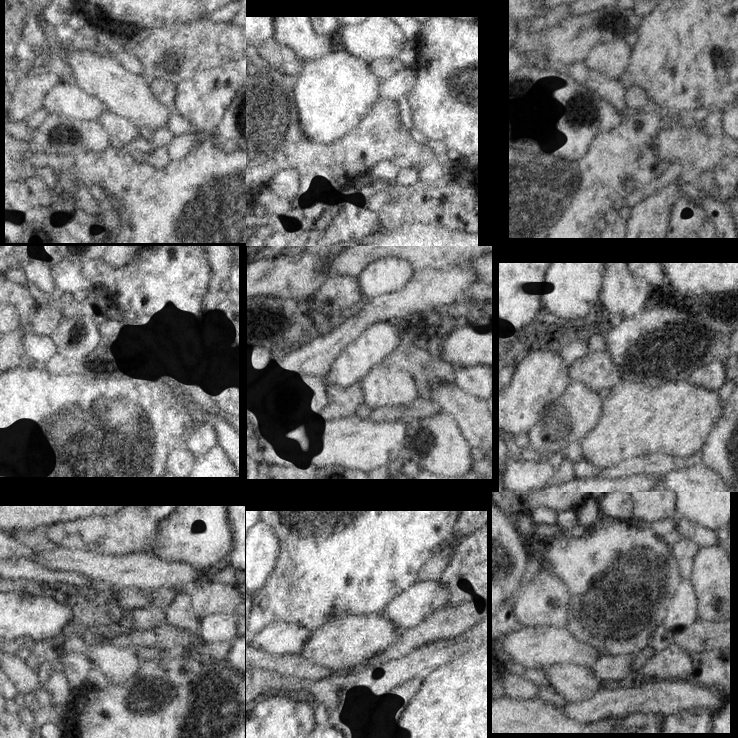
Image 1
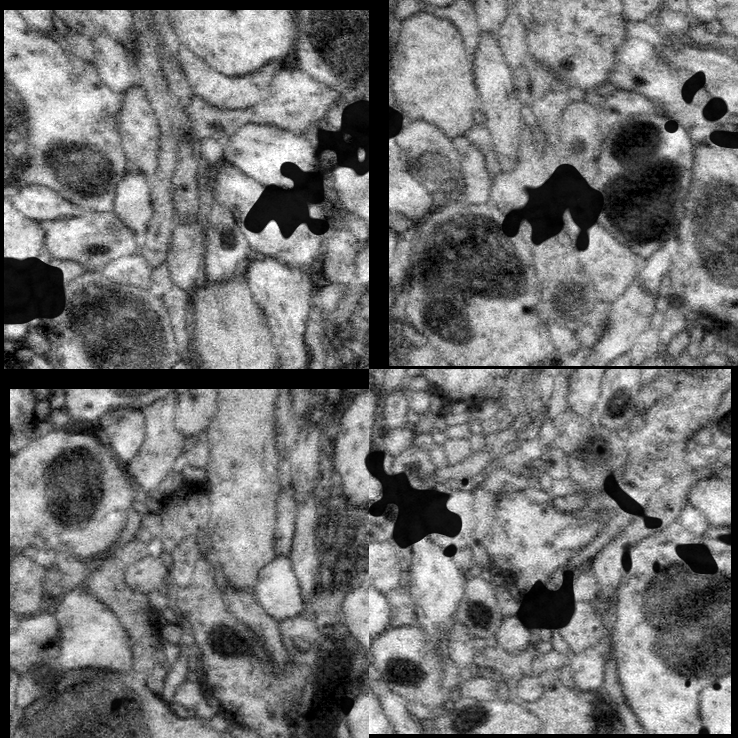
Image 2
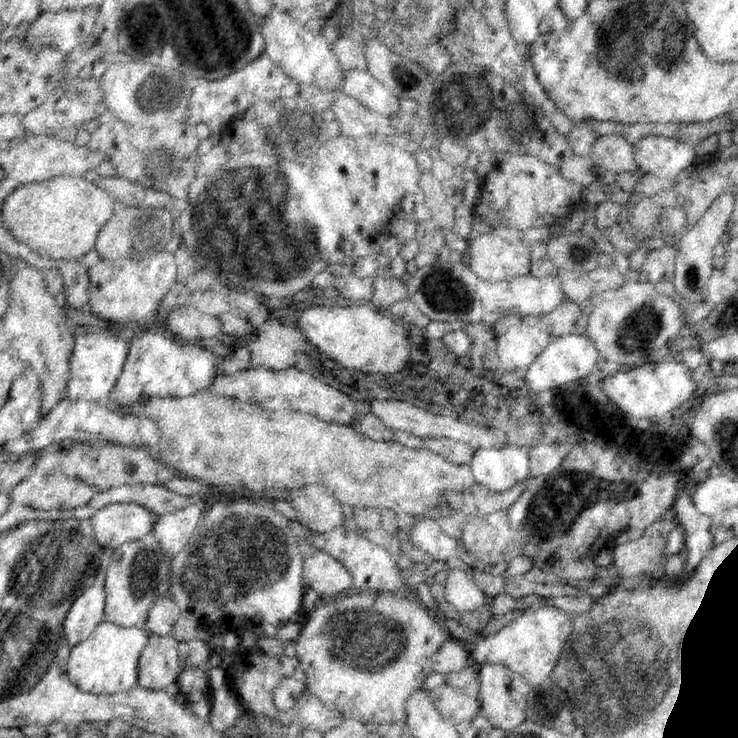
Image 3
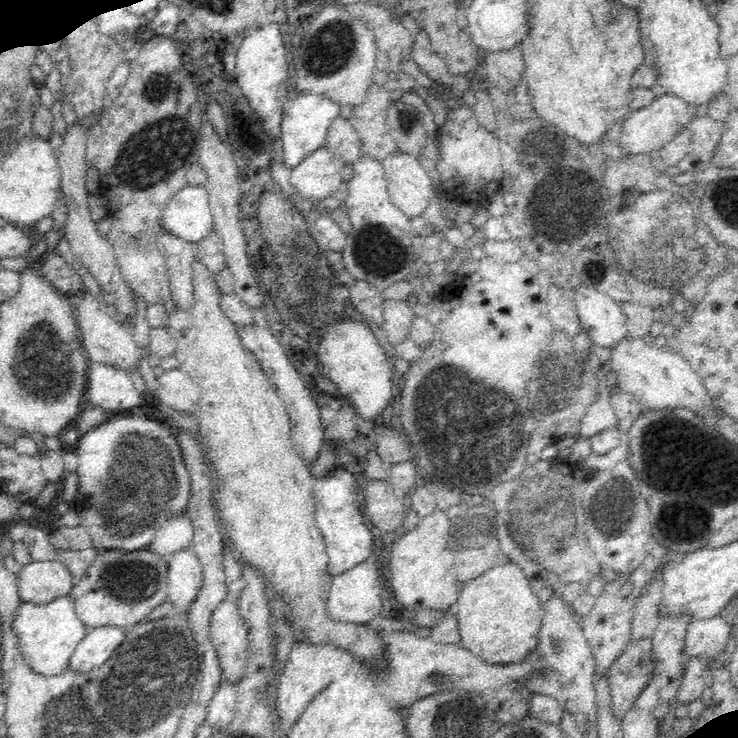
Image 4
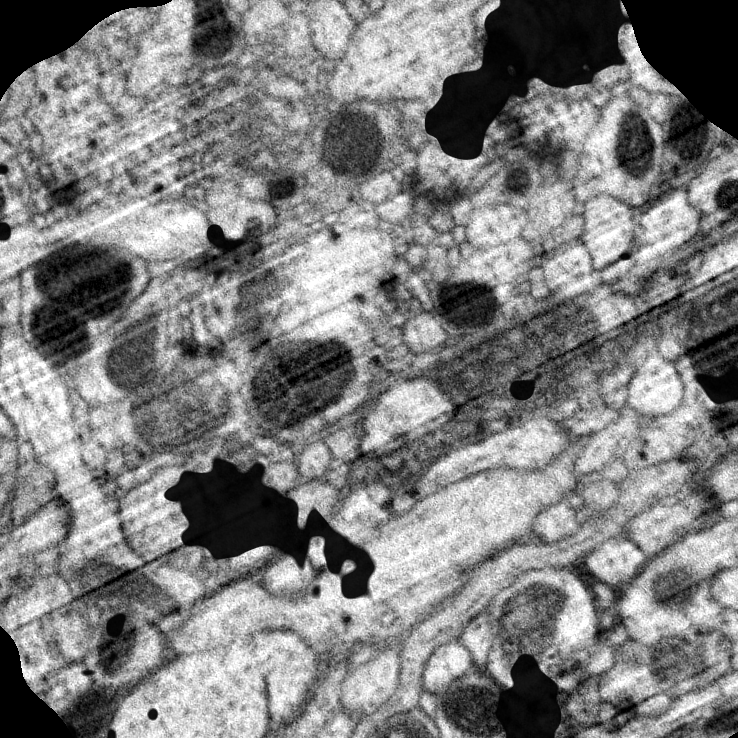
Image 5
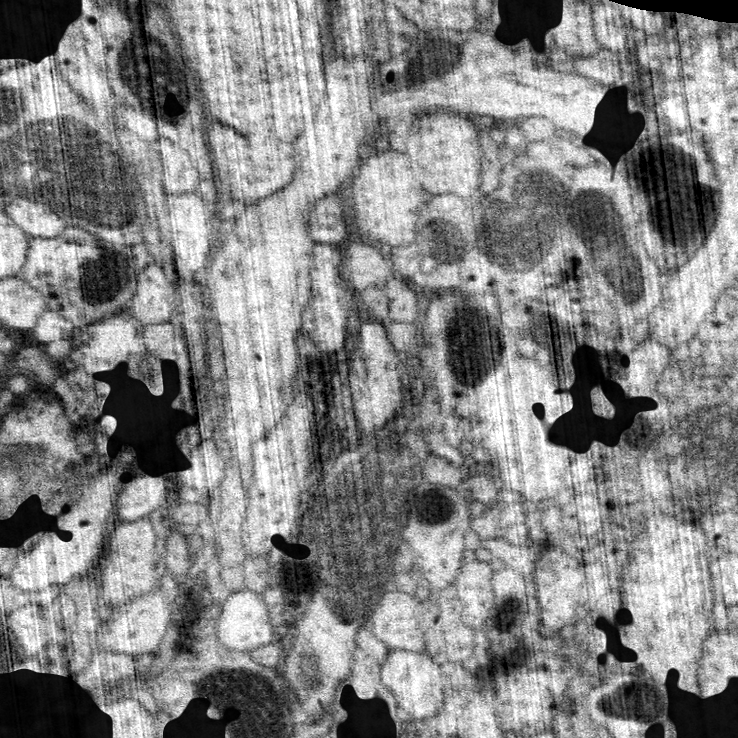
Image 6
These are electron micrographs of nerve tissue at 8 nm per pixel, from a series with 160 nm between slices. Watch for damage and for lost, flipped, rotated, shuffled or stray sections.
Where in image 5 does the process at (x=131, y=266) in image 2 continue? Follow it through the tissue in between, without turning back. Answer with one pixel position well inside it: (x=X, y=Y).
(x=478, y=635)

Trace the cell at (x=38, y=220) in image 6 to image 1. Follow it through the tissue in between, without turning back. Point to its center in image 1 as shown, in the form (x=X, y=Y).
(x=260, y=548)

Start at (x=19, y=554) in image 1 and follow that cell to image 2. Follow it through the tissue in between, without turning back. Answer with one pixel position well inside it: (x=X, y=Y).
(x=287, y=513)

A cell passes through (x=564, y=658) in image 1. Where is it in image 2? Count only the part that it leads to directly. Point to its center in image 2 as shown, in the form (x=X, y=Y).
(x=163, y=445)

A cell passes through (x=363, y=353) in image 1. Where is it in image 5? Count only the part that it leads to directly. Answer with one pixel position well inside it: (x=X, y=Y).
(x=608, y=234)

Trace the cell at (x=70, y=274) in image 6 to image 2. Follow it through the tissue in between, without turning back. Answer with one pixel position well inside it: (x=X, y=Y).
(x=93, y=239)

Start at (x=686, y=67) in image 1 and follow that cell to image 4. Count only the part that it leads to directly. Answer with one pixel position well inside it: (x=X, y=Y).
(x=630, y=671)

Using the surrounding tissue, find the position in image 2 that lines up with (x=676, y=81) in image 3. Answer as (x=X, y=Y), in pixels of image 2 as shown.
(x=667, y=660)

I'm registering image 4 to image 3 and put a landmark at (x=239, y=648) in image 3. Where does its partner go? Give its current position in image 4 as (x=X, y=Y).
(x=52, y=495)

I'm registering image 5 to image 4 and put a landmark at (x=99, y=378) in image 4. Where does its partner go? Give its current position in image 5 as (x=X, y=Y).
(x=621, y=565)

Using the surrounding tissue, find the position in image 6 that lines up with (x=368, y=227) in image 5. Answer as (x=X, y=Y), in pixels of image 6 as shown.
(x=553, y=485)

